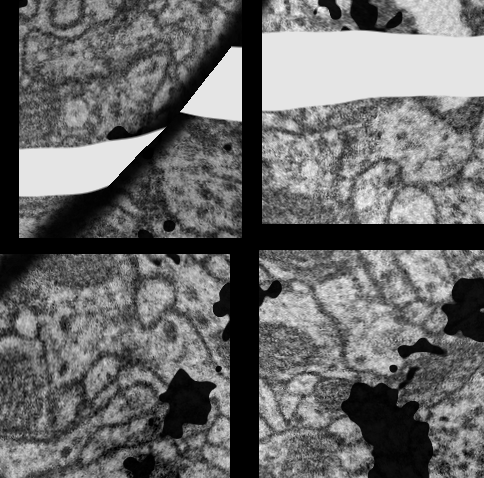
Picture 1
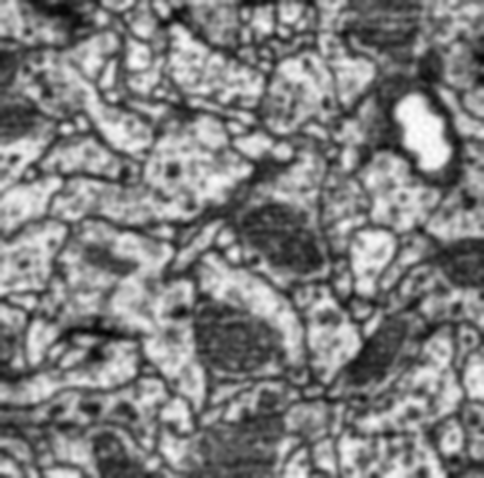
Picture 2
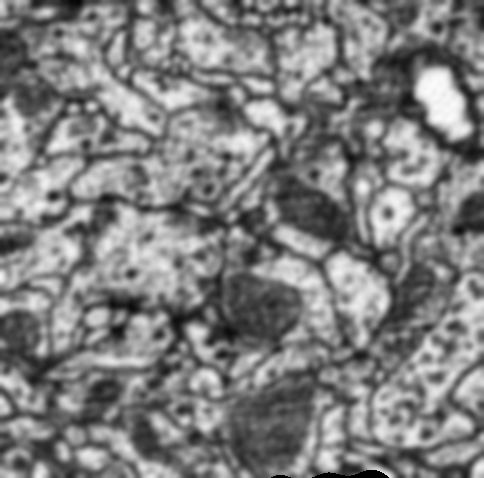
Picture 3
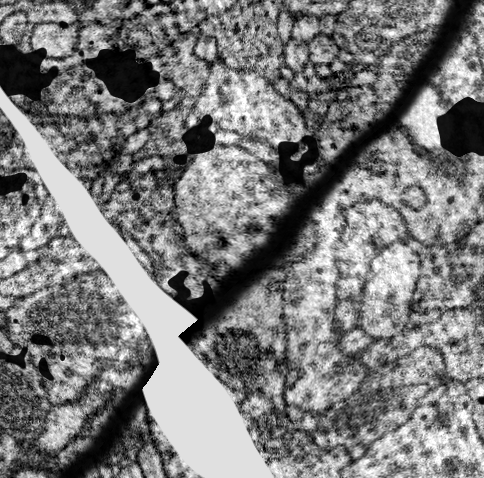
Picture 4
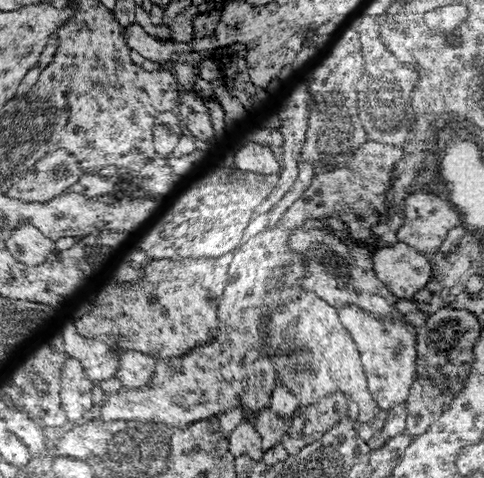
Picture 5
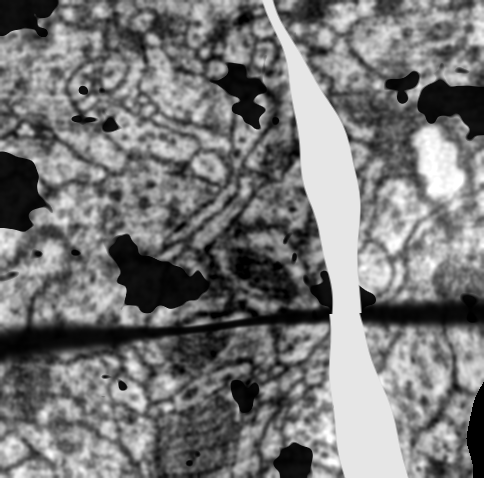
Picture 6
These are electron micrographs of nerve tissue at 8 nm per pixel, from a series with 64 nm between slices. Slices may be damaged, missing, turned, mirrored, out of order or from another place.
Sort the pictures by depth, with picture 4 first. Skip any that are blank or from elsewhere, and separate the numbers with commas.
4, 1, 2, 3, 6, 5

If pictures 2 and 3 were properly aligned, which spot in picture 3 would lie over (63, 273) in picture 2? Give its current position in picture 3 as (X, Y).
(84, 252)

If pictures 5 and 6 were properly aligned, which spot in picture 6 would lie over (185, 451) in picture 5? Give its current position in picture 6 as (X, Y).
(65, 385)

